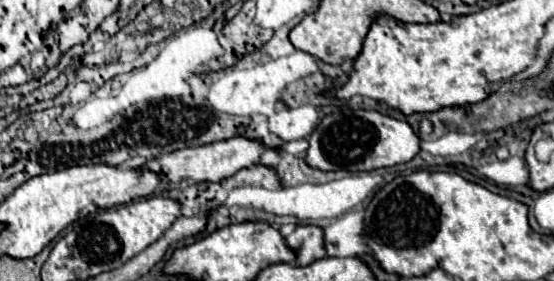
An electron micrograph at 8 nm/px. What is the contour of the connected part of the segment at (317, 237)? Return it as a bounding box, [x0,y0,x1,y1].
[285,225,325,265]

